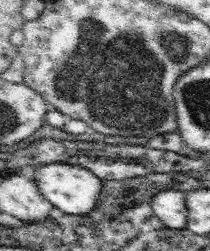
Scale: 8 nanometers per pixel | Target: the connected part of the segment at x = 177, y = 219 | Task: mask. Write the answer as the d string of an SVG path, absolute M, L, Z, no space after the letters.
M163 189L152 198L151 206L154 215L166 227L172 229L187 227L188 211L185 204L185 193L180 193L176 189Z

